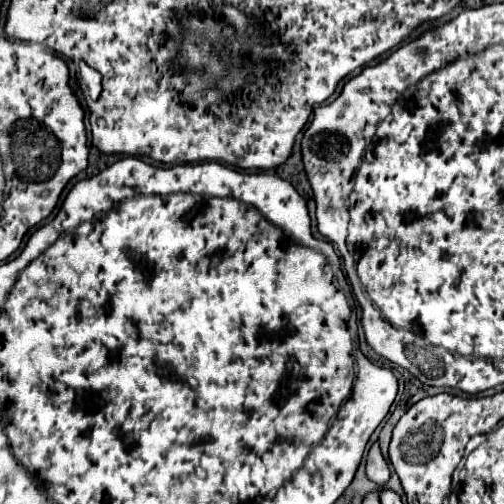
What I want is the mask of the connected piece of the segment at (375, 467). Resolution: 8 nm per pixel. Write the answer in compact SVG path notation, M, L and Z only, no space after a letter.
M373 443L373 447L369 449L369 455L367 455L367 477L379 489L383 489L387 485L387 481L389 481L389 467L387 467L387 461L383 459L381 451L379 451L379 443Z

